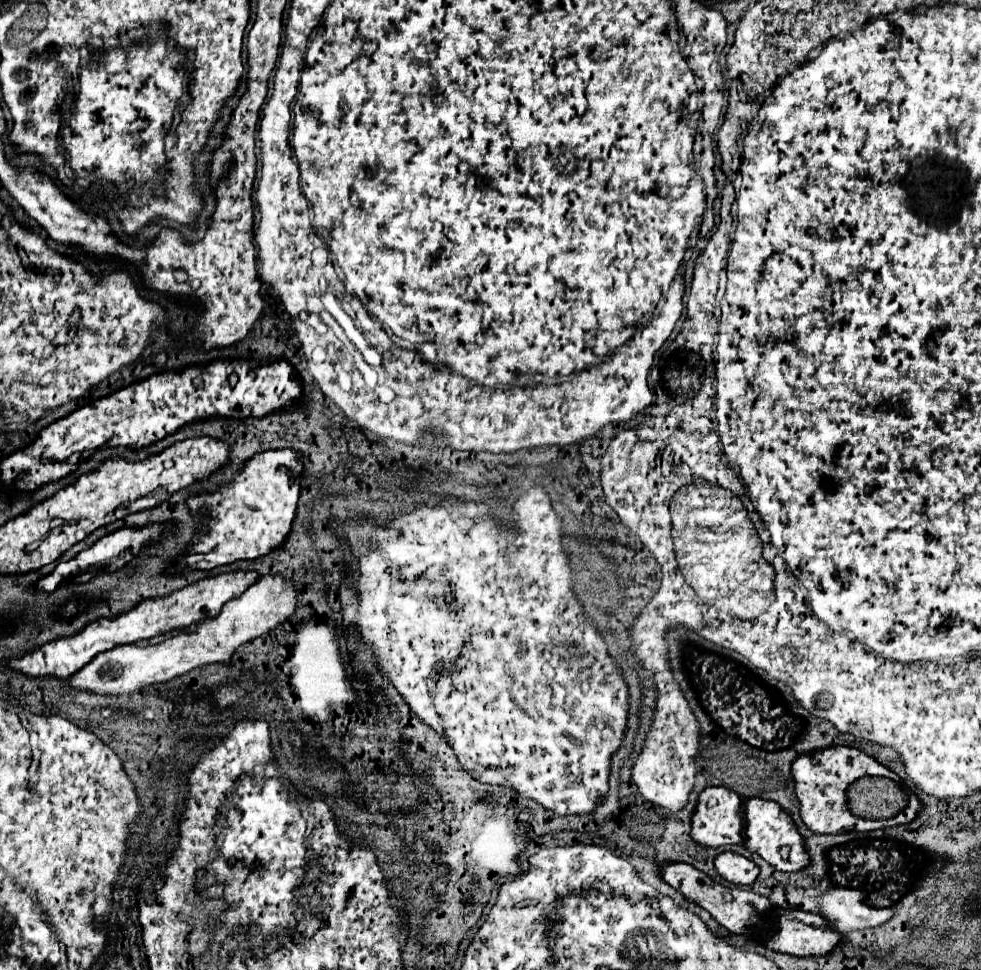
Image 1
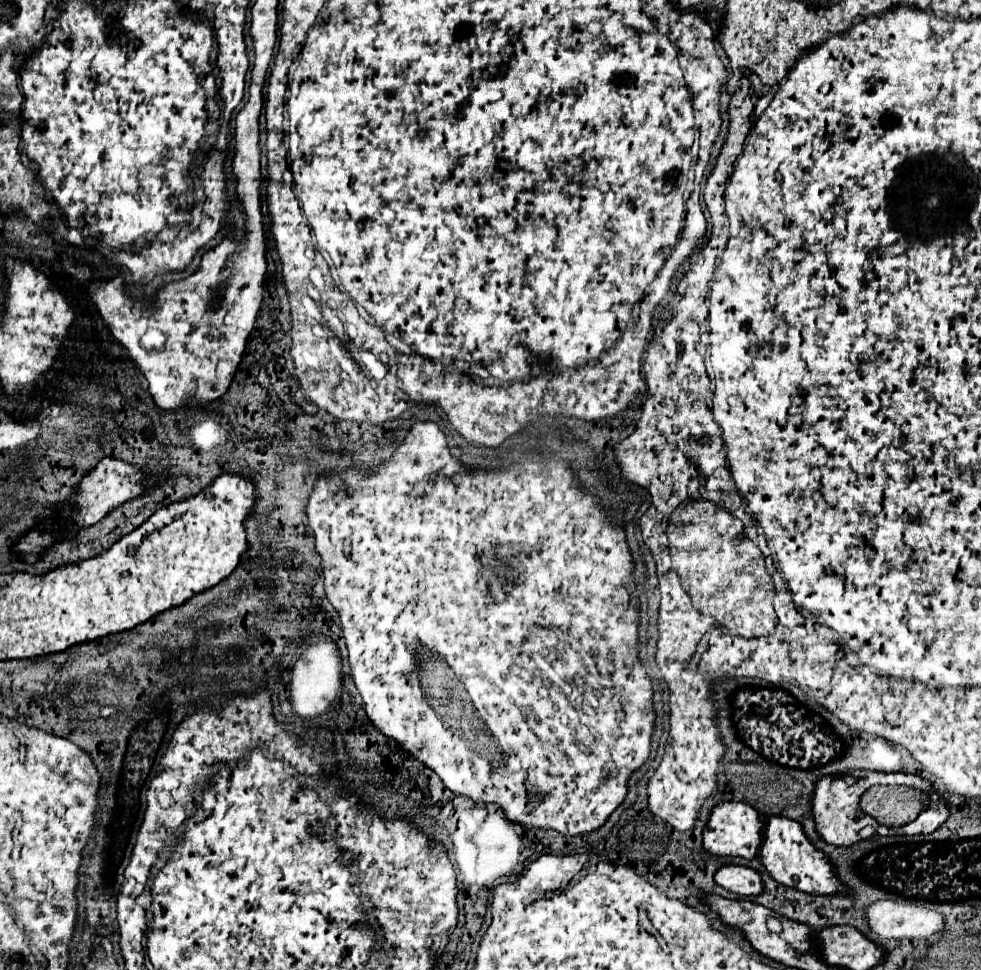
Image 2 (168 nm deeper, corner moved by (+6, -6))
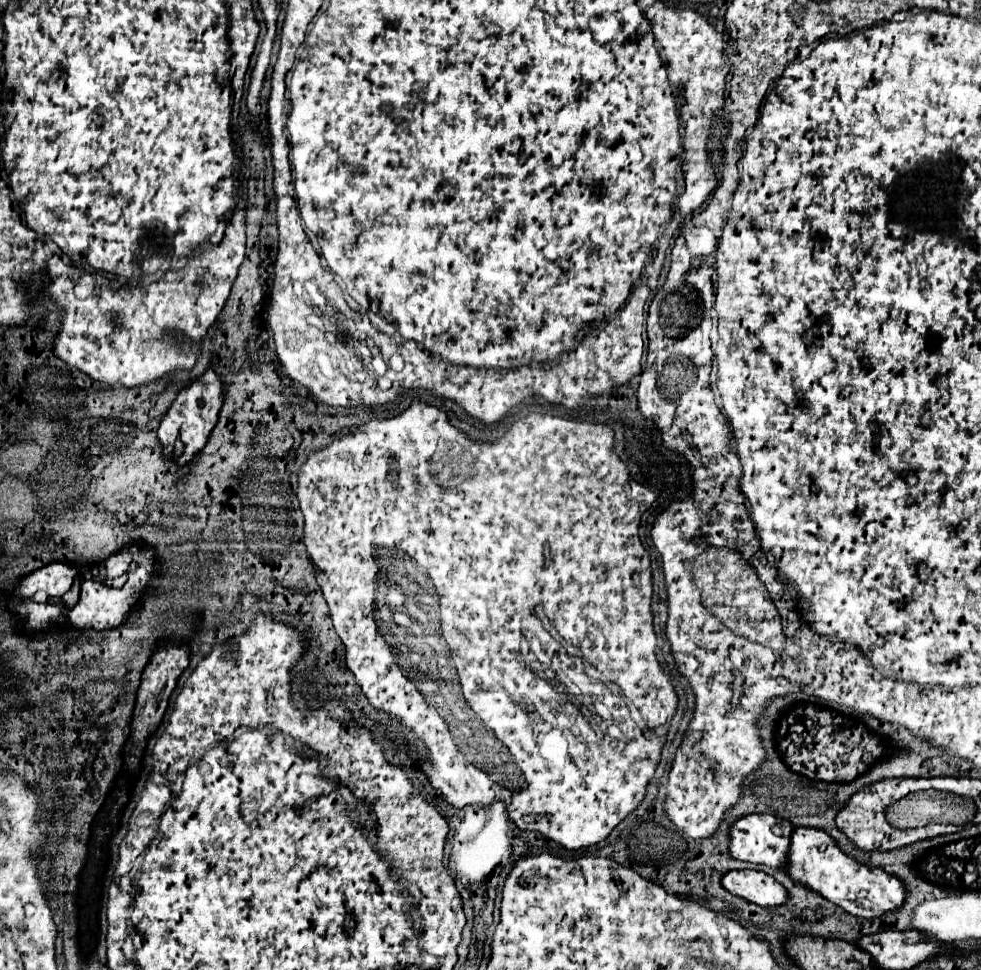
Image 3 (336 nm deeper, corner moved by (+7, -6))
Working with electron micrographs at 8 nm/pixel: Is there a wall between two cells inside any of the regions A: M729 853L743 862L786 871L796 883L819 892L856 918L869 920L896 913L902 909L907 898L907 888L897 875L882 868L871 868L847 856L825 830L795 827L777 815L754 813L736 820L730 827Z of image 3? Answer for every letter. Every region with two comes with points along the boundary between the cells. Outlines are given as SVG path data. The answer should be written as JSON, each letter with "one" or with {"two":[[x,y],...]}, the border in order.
{"A":{"two":[[796,827],[790,836],[786,870]]}}

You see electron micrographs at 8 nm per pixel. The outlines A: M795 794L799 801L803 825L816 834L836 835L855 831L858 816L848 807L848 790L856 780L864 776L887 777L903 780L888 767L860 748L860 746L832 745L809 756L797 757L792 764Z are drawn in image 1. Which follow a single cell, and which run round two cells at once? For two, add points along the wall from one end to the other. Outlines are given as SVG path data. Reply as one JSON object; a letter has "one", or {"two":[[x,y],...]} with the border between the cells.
{"A":"one"}

